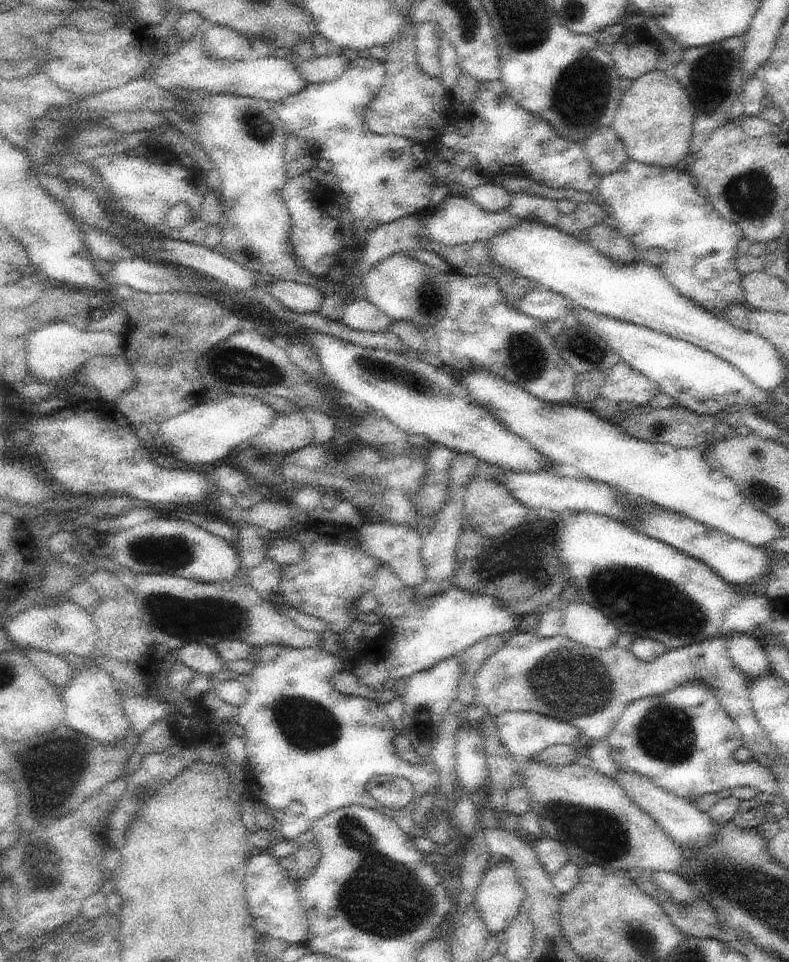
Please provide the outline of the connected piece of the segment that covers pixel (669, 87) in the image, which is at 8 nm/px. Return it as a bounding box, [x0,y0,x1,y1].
[611,71,695,167]

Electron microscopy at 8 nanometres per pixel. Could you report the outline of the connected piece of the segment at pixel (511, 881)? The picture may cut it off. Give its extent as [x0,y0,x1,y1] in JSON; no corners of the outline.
[475,860,527,936]

